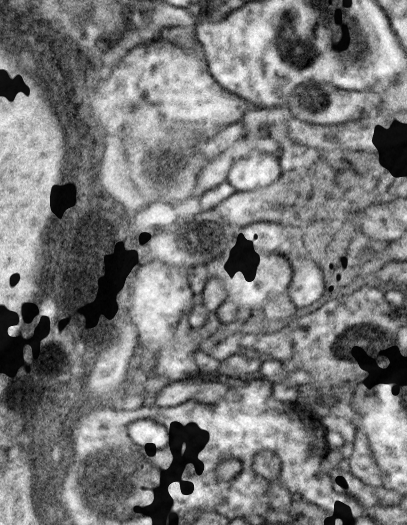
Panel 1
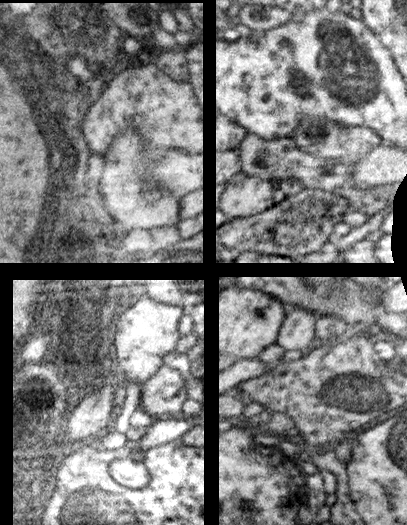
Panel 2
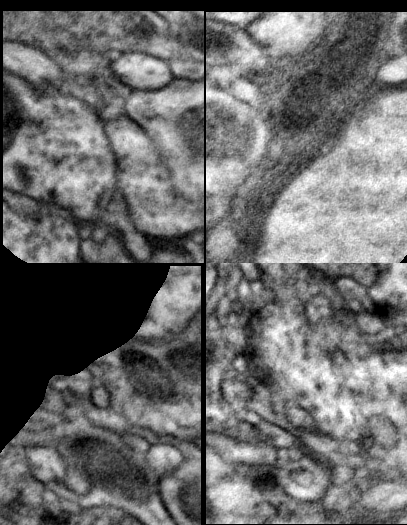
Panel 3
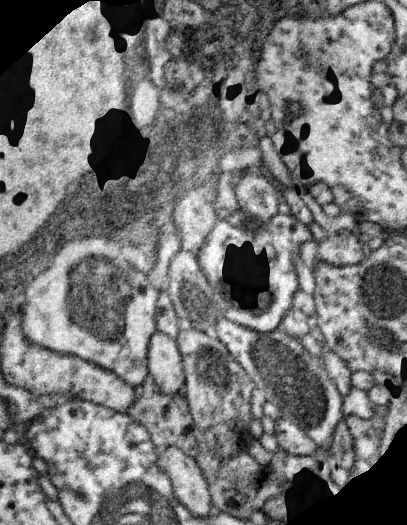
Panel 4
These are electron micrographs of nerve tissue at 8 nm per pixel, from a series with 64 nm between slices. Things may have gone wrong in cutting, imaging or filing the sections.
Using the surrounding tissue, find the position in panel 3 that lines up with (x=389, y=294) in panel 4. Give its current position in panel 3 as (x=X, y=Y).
(x=183, y=359)

